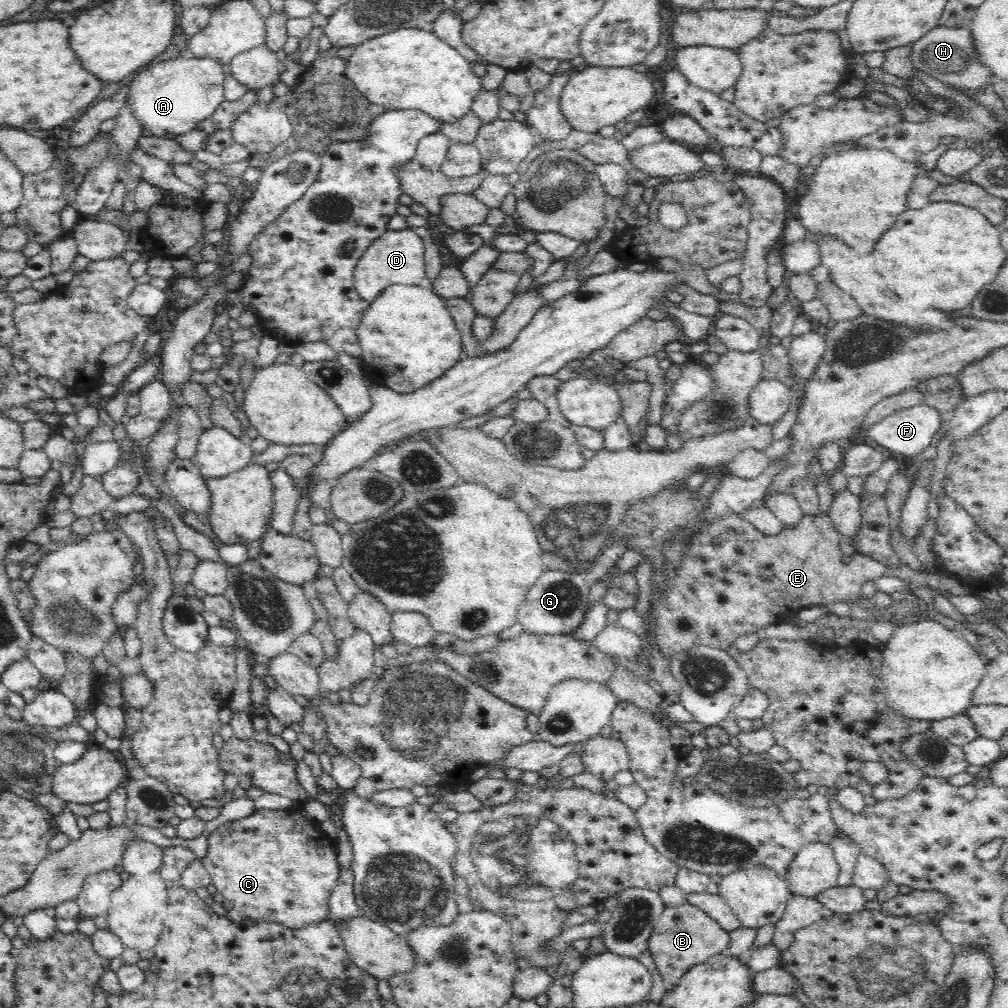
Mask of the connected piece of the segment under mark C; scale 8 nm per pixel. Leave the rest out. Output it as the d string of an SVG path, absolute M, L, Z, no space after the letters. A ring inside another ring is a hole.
M290 808L274 811L269 809L256 809L250 817L226 822L225 824L220 825L208 836L207 841L208 852L204 858L201 858L201 861L210 874L211 884L216 887L217 891L222 894L225 900L232 902L232 908L243 917L250 917L254 920L277 922L278 924L284 925L286 928L304 928L304 926L318 924L320 921L327 920L329 915L329 898L338 883L341 869L339 868L337 854L334 852L334 849L332 849L332 840L328 835L320 831L318 822L304 817L302 814L299 814Z

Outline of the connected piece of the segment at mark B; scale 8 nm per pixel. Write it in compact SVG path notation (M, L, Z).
M688 902L666 906L656 921L647 942L658 974L668 987L676 986L684 973L695 964L702 964L712 956L728 953L730 935L718 921Z

